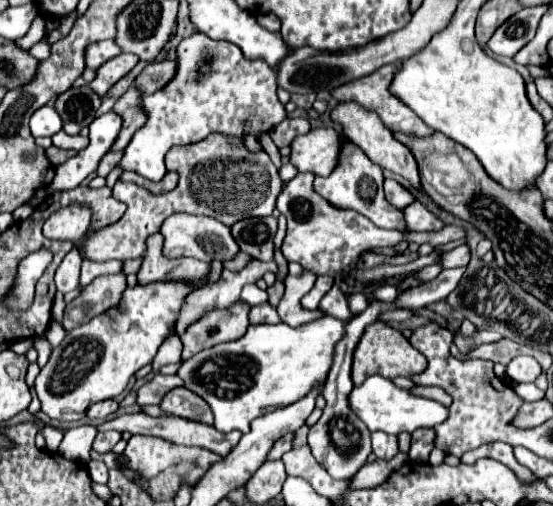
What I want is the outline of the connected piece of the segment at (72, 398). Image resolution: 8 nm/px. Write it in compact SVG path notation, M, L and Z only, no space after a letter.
M212 262L208 276L196 284L190 280L164 280L146 286L136 284L126 288L118 306L94 316L90 322L70 330L60 346L52 350L50 362L36 378L36 394L42 402L42 412L58 422L74 422L86 416L88 406L100 400L118 396L128 380L158 352L158 346L174 334L176 320L186 298L210 284L216 284L222 274L222 264Z

